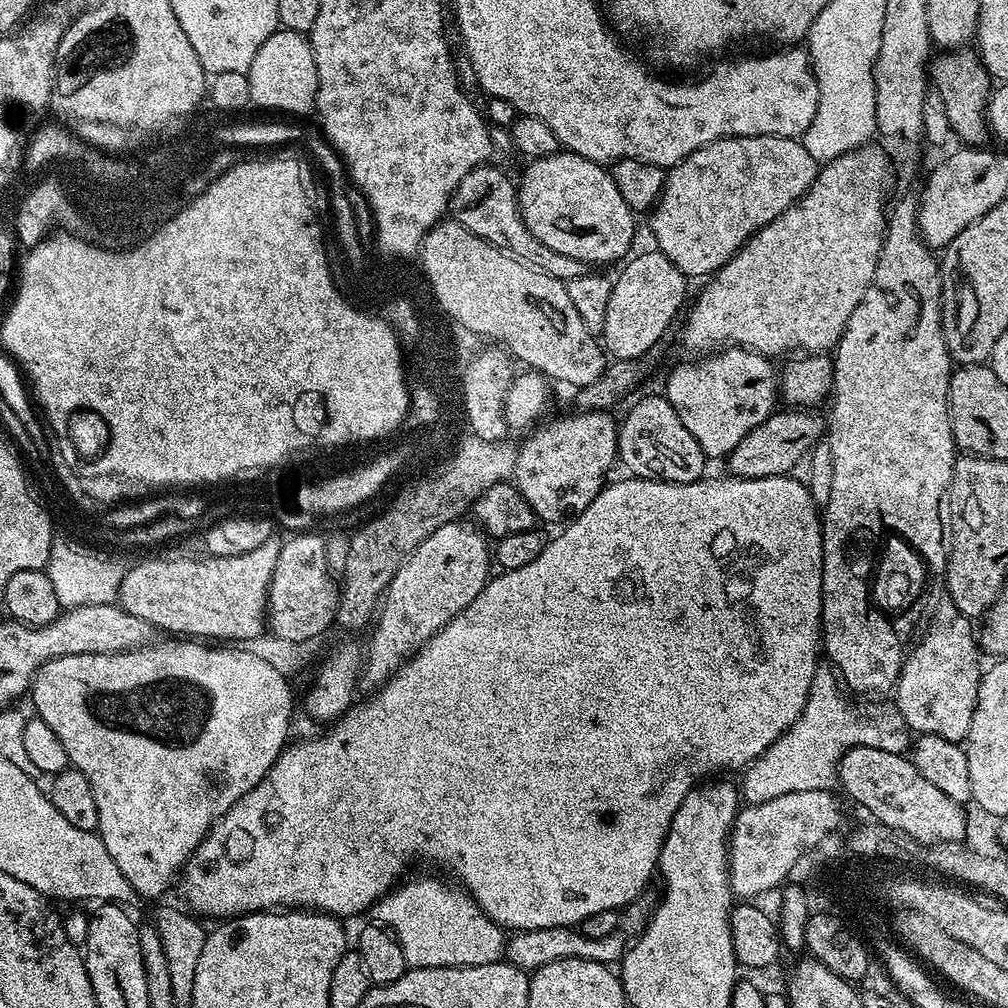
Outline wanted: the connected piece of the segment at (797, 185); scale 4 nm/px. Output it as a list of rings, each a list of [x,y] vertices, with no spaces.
[[[727,136],[725,140],[715,140],[706,146],[702,146],[698,150],[694,150],[694,154],[690,154],[675,168],[667,169],[664,178],[664,190],[660,194],[660,199],[656,201],[656,207],[650,213],[652,219],[652,236],[656,239],[655,247],[662,254],[666,254],[666,258],[670,258],[670,262],[674,262],[674,266],[678,266],[678,270],[686,278],[692,276],[711,277],[720,271],[720,268],[731,258],[734,253],[742,247],[749,238],[758,230],[762,230],[762,226],[766,226],[770,222],[774,222],[774,218],[779,216],[796,204],[802,197],[808,193],[808,187],[814,182],[818,171],[818,163],[810,156],[806,146],[801,144],[799,139],[790,136]]]

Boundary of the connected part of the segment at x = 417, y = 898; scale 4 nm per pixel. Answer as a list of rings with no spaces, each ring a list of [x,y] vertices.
[[[436,876],[407,880],[376,901],[370,916],[394,933],[411,969],[469,968],[501,959],[506,948],[505,929],[490,919],[463,887],[447,884]]]

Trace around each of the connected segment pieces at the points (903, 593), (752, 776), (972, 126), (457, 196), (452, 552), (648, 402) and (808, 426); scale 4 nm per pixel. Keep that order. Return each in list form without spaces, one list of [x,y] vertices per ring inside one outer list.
[[[880,524],[880,542],[876,544],[876,550],[872,552],[874,568],[868,582],[868,594],[872,600],[872,608],[876,610],[877,618],[882,618],[888,626],[898,626],[901,618],[907,612],[916,608],[924,587],[928,584],[928,576],[933,573],[931,560],[926,558],[926,553],[920,550],[918,545],[904,538],[899,529],[890,528],[890,524]]]
[[[817,671],[800,717],[743,773],[742,796],[748,804],[770,802],[774,798],[782,798],[782,794],[798,790],[829,791],[833,787],[831,784],[837,783],[840,760],[851,748],[874,746],[878,750],[901,754],[909,751],[910,732],[899,712],[889,710],[863,716],[843,696],[845,693],[837,677],[831,671],[828,672]]]
[[[967,47],[944,50],[931,61],[930,84],[942,94],[952,135],[964,146],[984,146],[990,140],[988,127],[988,99],[994,91],[994,80],[989,75],[980,56]]]
[[[491,163],[481,164],[479,168],[470,170],[466,178],[456,187],[450,205],[451,215],[457,224],[466,230],[478,234],[486,242],[498,246],[508,252],[515,260],[521,260],[532,268],[537,268],[542,274],[550,274],[550,278],[558,278],[565,282],[589,275],[589,265],[578,258],[566,258],[566,254],[558,254],[550,250],[550,246],[542,246],[530,230],[526,230],[524,219],[520,217],[520,210],[516,202],[517,187],[508,181],[508,176],[500,168],[492,168]]]
[[[453,522],[438,526],[389,581],[374,620],[376,633],[368,640],[362,684],[375,690],[391,678],[392,673],[413,656],[438,630],[442,630],[484,590],[494,568],[489,537],[479,527]]]
[[[644,396],[619,421],[616,450],[621,465],[629,468],[633,477],[641,480],[665,480],[671,484],[689,484],[705,475],[706,457],[702,446],[682,426],[682,418],[670,406],[667,396]]]
[[[777,410],[768,421],[750,432],[727,456],[726,464],[733,477],[741,480],[750,478],[774,478],[795,473],[796,467],[805,463],[806,457],[821,443],[826,432],[826,420],[816,410]]]

